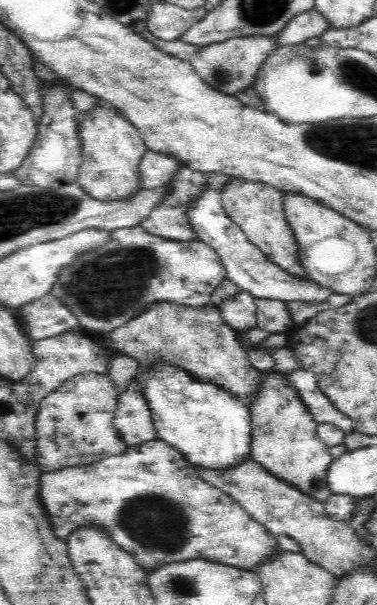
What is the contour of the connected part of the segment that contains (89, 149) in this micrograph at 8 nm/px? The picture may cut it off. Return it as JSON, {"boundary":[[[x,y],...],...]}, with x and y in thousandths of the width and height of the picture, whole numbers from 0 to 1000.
{"boundary":[[[265,179],[212,193],[210,218],[220,258],[202,301],[239,329],[260,336],[324,336],[366,326],[385,314],[374,269],[393,245],[366,217],[313,188],[308,179]]]}

